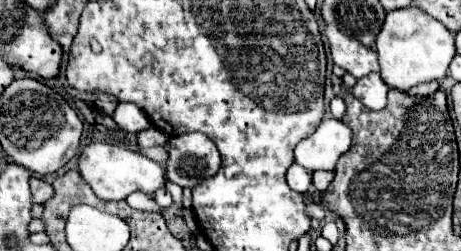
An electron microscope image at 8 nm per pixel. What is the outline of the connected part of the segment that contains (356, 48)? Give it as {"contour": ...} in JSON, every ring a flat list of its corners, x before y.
{"contour":[[327,26,325,36,331,46,333,62,337,66,345,68,355,78,363,78,365,74,379,70,377,52,361,46,361,42,357,42,353,38,347,38,345,34,341,34,337,30,337,26]]}

